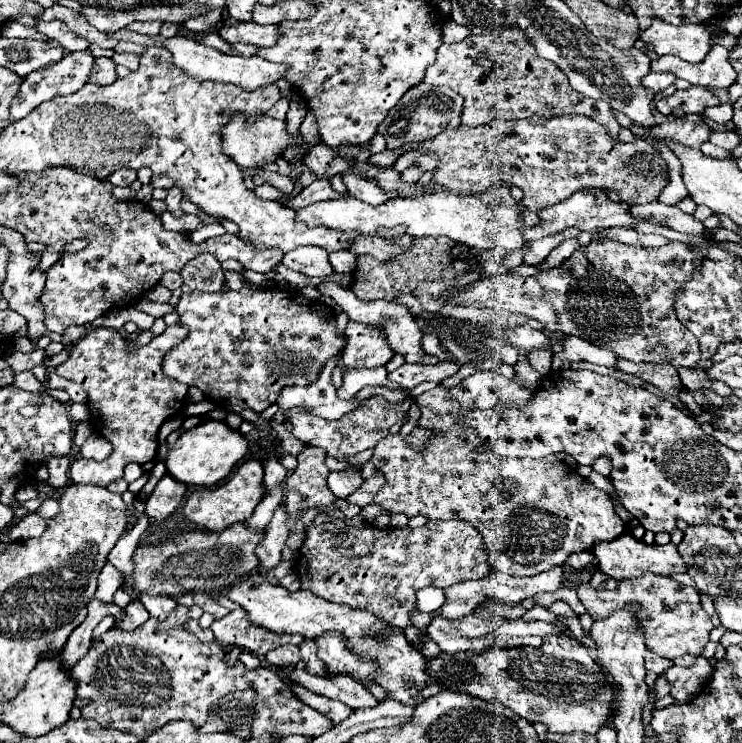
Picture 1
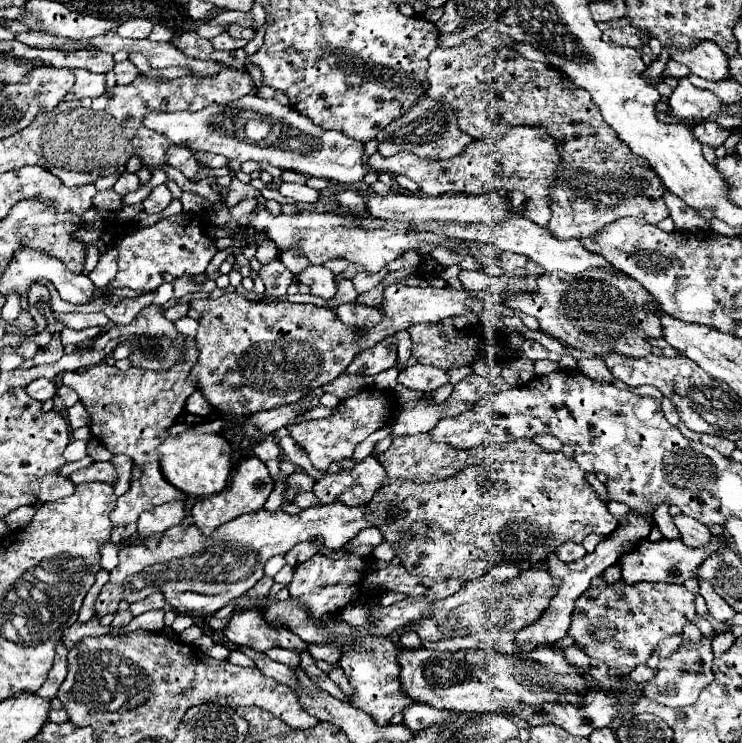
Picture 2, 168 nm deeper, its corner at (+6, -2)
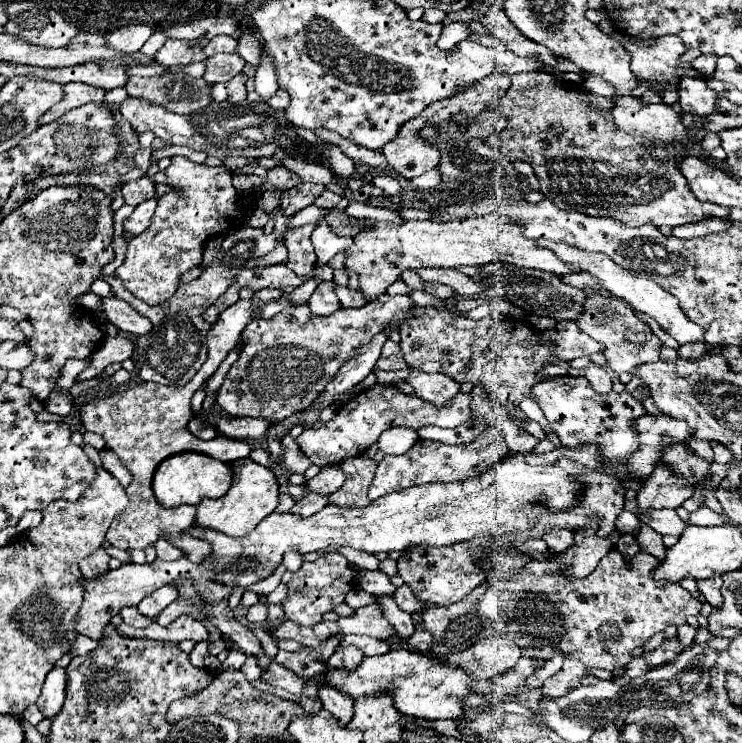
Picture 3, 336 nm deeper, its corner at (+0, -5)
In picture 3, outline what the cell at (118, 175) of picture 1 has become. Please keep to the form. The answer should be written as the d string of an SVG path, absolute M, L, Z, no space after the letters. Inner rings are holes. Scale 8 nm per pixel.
M143 176L139 180L131 180L131 182L121 184L121 194L123 194L127 204L137 206L137 204L155 196L155 184L151 182L151 178Z

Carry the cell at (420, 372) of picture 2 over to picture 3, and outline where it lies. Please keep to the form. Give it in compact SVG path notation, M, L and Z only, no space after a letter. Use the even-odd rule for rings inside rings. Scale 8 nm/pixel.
M411 370L407 382L413 386L415 394L435 406L445 406L457 392L459 384L445 374L427 374L421 370Z

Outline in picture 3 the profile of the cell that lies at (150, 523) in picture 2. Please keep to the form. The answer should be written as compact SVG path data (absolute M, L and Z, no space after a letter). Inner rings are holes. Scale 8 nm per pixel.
M159 536L159 540L155 542L155 550L157 550L157 558L161 558L161 560L175 560L183 554L171 542L167 542L165 536Z

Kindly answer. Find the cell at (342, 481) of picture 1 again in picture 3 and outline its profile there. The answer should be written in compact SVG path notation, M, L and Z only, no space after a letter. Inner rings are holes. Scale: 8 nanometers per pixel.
M307 492L301 500L295 502L291 512L301 514L301 516L311 516L311 514L323 510L327 504L329 504L329 496L319 494L319 492Z

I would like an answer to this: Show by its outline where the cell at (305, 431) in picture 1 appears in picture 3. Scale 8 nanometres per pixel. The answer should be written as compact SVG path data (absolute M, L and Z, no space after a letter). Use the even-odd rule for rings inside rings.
M375 384L369 390L363 390L359 396L351 398L347 404L343 404L337 414L323 424L319 430L305 428L301 436L297 436L297 444L303 450L303 454L317 464L319 468L341 464L347 458L363 454L371 444L375 444L387 428L393 426L409 426L413 430L423 426L439 426L439 428L453 428L461 422L467 422L471 416L471 394L459 392L447 406L433 406L431 402L423 402L417 396L403 394L397 386L385 386Z

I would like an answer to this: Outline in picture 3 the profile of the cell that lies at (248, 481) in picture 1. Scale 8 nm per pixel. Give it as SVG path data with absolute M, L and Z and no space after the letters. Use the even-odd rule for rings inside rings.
M245 458L245 460L239 460L233 464L233 486L231 490L217 498L217 500L203 500L199 504L199 510L197 510L197 524L199 526L205 526L205 528L211 528L211 530L217 530L217 532L223 532L227 536L245 536L249 534L267 514L271 514L277 504L279 504L279 484L277 484L277 478L275 474Z

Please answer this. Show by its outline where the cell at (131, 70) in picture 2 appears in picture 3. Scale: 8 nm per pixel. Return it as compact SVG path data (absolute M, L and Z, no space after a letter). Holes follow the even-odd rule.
M165 74L157 78L129 76L125 90L129 96L145 98L177 114L191 114L193 108L209 104L209 94L205 94L209 84L187 74Z

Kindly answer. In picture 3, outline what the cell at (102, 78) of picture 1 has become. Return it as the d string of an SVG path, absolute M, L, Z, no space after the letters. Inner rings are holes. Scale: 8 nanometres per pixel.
M69 82L69 84L65 84L65 98L61 100L61 104L53 106L53 110L47 110L45 118L41 118L41 124L49 124L49 122L57 120L59 116L63 116L67 110L79 108L79 106L89 104L89 102L103 104L105 92L107 90L85 84L85 82Z

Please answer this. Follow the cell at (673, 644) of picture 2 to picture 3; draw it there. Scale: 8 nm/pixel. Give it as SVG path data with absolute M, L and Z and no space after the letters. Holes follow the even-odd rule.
M685 624L685 626L679 626L679 628L677 628L677 640L679 640L683 646L689 646L689 644L693 642L695 634L697 634L697 630L695 630L695 628L691 628L689 624Z

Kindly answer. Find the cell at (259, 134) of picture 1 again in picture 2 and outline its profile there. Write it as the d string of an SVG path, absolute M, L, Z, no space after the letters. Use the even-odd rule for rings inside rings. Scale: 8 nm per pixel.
M245 95L227 105L211 105L199 111L151 111L143 117L143 125L155 133L167 135L171 143L187 147L193 153L217 153L241 163L249 159L257 163L269 161L279 169L291 169L339 183L357 183L367 173L363 165L364 146L359 141L349 139L339 131L325 131L305 115L299 115L293 107L257 95Z

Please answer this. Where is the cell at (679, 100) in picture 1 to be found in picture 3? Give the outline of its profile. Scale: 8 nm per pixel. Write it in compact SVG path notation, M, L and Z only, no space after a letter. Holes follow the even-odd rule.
M683 76L677 88L679 88L679 104L683 112L689 112L697 118L707 118L715 112L717 92L709 90L703 78Z

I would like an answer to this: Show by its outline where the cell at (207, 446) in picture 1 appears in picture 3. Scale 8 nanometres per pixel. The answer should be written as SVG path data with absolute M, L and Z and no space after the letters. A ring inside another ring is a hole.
M181 452L165 458L155 476L153 476L153 490L157 494L157 500L163 506L179 506L179 504L199 504L203 498L221 498L225 492L229 492L233 482L233 470L229 464L215 460L211 456L199 454L199 452Z

